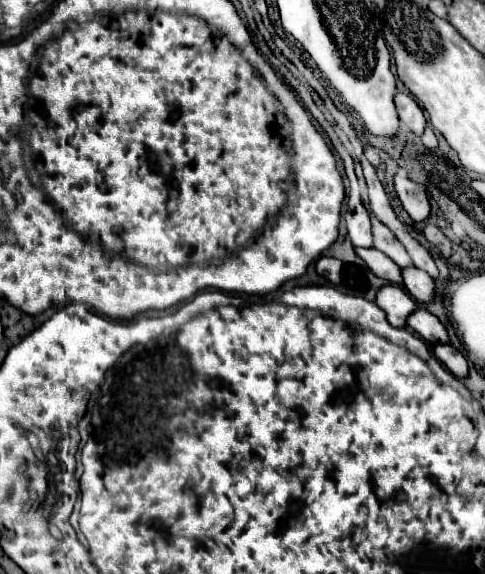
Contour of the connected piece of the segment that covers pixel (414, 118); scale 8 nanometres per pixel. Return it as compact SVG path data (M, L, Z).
M397 93L395 95L395 107L397 107L399 121L411 133L421 135L423 129L425 129L425 117L423 117L423 109L417 105L417 101L407 93Z

